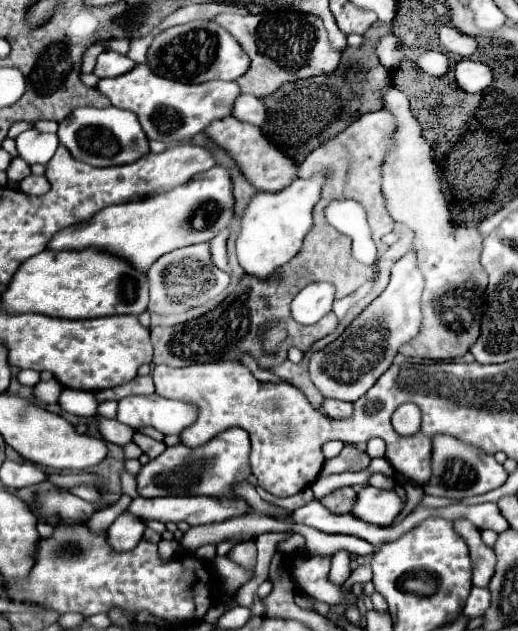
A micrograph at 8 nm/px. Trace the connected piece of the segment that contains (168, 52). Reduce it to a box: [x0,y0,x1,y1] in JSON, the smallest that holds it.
[147,20,249,84]

